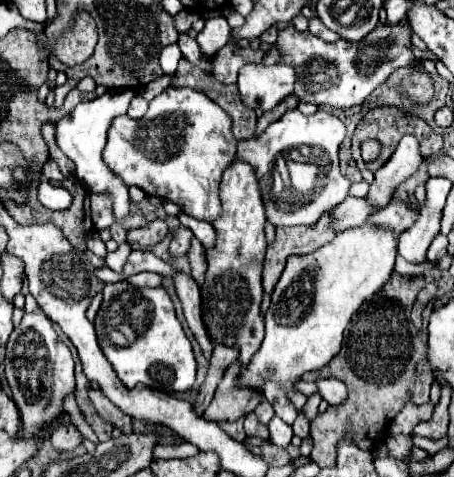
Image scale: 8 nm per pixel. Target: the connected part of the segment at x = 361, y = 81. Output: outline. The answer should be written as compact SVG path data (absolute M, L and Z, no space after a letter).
M403 21L399 25L377 25L365 39L357 43L349 43L339 39L335 43L327 43L317 39L309 31L299 33L295 27L281 29L277 37L279 63L289 63L295 69L295 95L299 101L327 107L355 107L361 105L367 95L377 89L387 77L399 67L413 67L419 59L411 53L411 27Z

